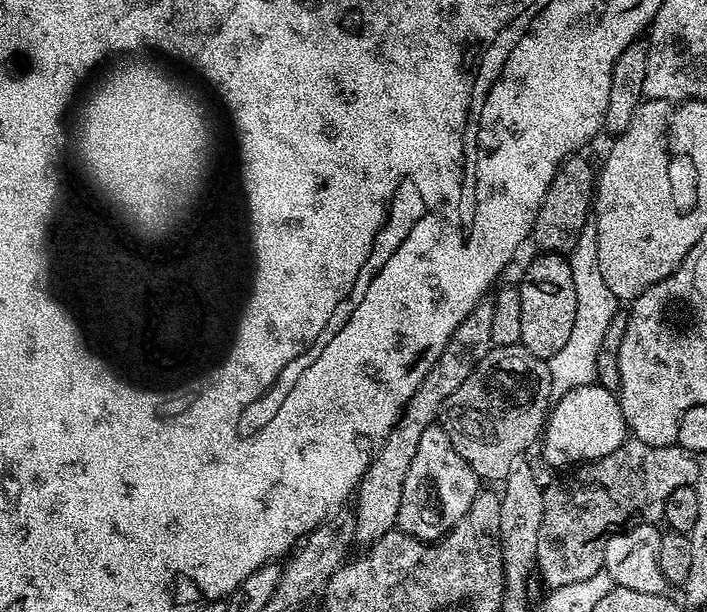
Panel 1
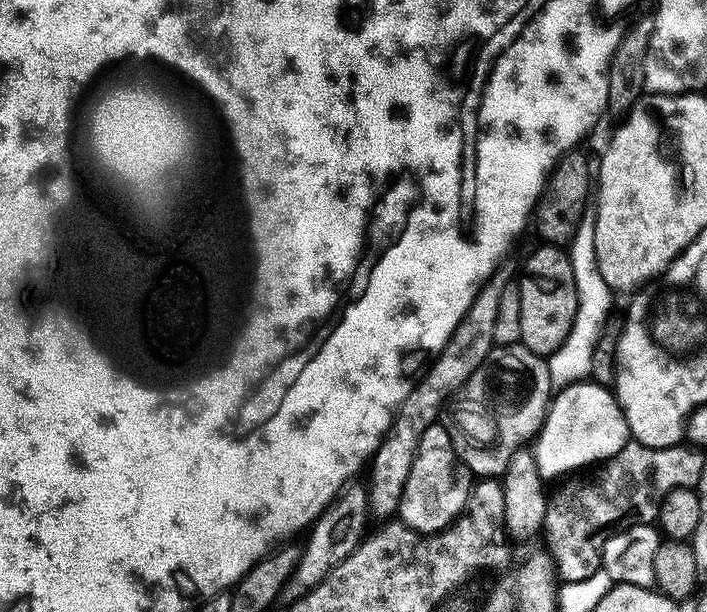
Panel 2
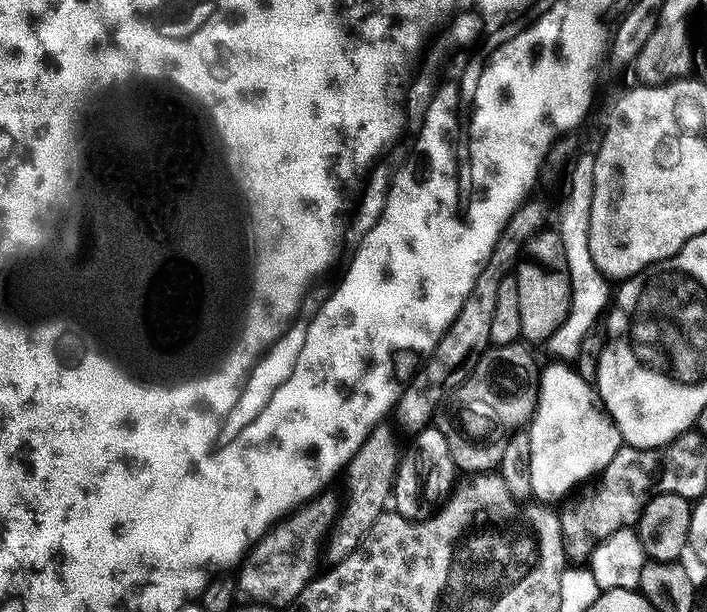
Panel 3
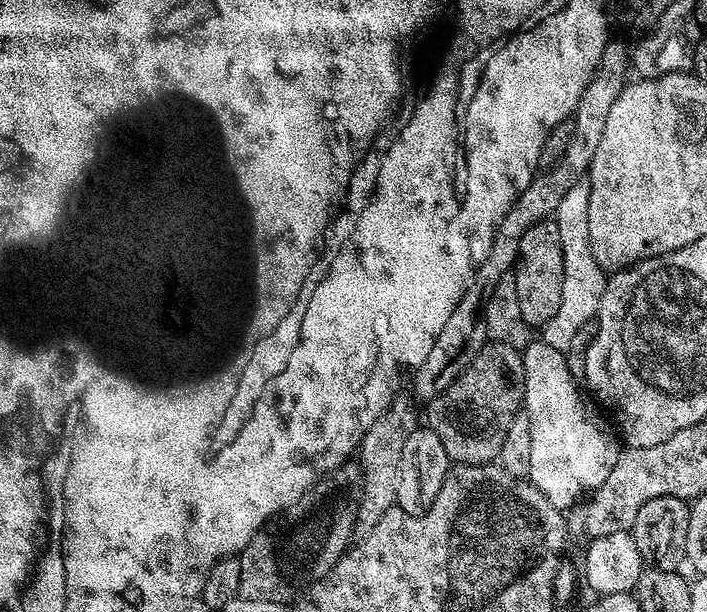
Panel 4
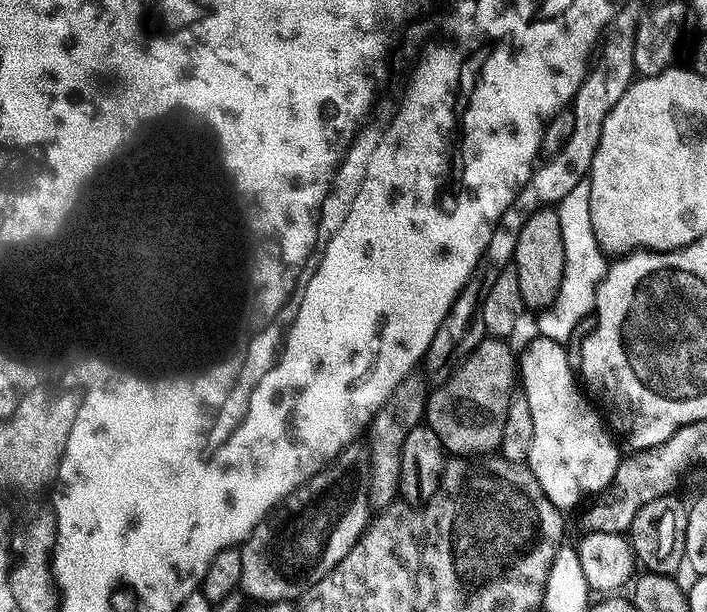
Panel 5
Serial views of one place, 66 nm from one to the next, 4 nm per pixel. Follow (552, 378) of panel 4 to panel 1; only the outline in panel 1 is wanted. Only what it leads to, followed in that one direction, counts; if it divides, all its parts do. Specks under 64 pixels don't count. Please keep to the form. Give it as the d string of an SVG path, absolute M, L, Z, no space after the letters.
M598 383L588 384L555 401L542 436L544 456L552 464L575 465L577 462L597 460L618 450L618 446L626 443L629 432L617 393L601 388Z

